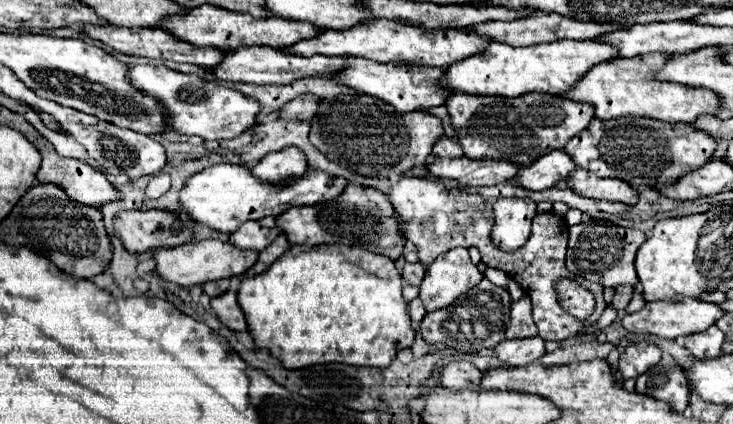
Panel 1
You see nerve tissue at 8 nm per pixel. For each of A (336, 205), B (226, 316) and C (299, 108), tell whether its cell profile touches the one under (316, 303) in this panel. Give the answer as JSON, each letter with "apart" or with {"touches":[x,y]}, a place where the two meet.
{"A":{"touches":[357,246]},"B":{"touches":[242,310]},"C":"apart"}

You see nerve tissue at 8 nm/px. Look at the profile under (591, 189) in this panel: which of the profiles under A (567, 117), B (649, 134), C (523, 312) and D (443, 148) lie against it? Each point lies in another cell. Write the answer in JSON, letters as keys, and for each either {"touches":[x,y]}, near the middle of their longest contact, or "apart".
{"A":"apart","B":{"touches":[608,177]},"C":"apart","D":"apart"}

